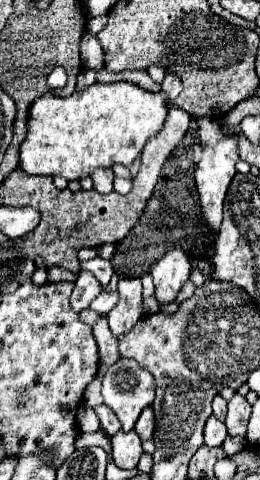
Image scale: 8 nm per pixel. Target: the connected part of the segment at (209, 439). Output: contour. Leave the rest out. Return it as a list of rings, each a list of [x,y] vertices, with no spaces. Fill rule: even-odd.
[[[210,416],[206,420],[206,426],[204,426],[204,444],[206,446],[222,446],[226,436],[228,436],[228,432],[224,428],[224,422]]]

